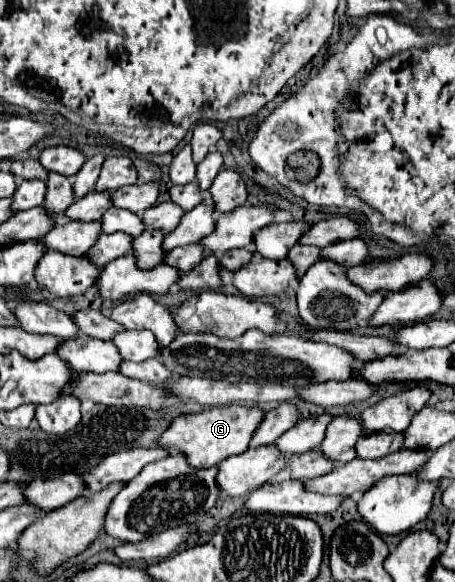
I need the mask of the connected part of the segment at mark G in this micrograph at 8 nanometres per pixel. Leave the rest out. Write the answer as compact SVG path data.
M241 404L213 406L197 414L183 414L173 420L173 424L163 432L157 444L165 448L181 448L187 454L187 462L195 468L211 468L223 462L225 458L241 454L249 448L251 434L255 432L255 426L259 426L259 422L263 420L263 414L265 412L259 406Z

